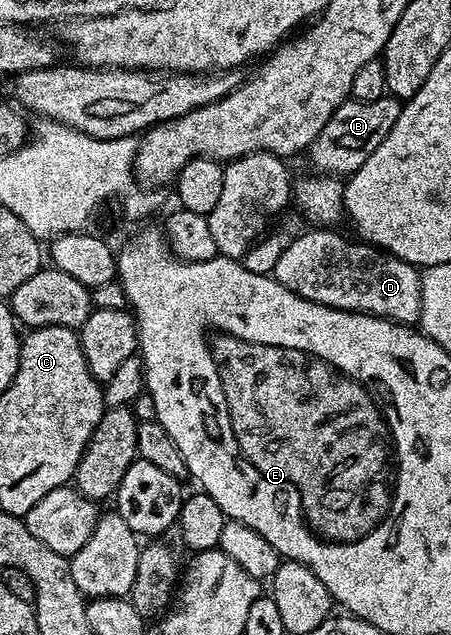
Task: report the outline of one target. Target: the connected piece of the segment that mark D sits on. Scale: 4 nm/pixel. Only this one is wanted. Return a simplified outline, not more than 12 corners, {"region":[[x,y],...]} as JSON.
{"region":[[329,227],[272,277],[303,299],[413,325],[421,274]]}

